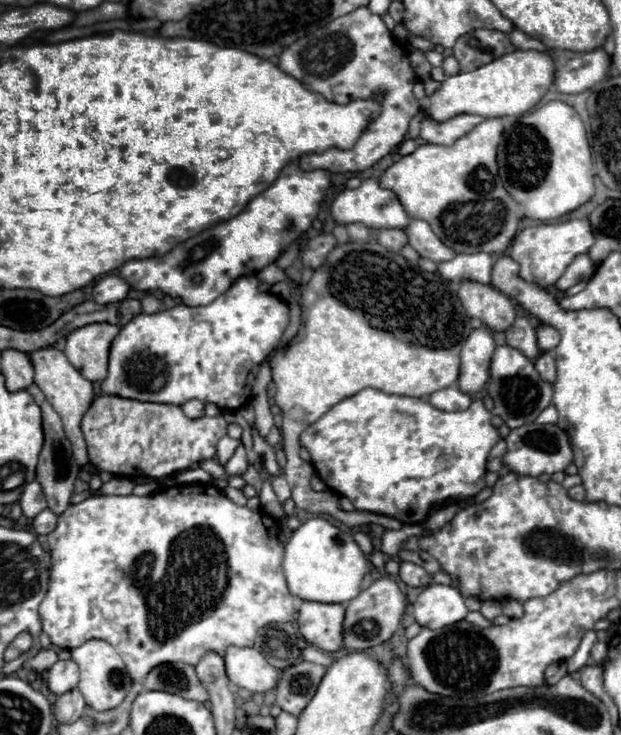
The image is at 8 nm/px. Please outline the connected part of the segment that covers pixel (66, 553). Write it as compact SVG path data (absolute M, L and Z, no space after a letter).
M175 485L165 491L137 497L137 495L101 495L87 497L77 505L69 505L63 515L59 515L59 523L53 533L47 535L49 553L51 553L51 573L49 573L49 591L41 601L39 615L43 623L43 631L51 637L51 643L61 649L75 649L89 639L103 639L111 643L123 661L127 663L127 671L133 681L143 681L143 675L157 667L159 663L187 663L197 665L201 657L209 651L223 657L227 647L251 647L259 627L265 627L271 621L285 623L295 617L295 597L289 593L285 575L283 575L283 543L279 541L279 523L267 513L251 511L249 507L235 505L225 497L221 489L215 485Z

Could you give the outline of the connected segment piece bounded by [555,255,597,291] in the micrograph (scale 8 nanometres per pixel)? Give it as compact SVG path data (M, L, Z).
M577 255L573 259L573 263L567 267L567 271L559 277L559 281L555 283L555 287L559 291L567 291L569 287L577 285L579 281L587 281L593 275L595 269L597 269L597 265L589 259L589 255Z

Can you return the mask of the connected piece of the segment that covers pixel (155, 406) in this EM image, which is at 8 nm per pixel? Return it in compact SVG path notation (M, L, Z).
M97 395L83 415L81 431L87 443L89 461L115 477L171 477L187 467L215 457L215 447L227 435L227 421L217 417L189 419L181 407L163 403L143 403L117 395Z

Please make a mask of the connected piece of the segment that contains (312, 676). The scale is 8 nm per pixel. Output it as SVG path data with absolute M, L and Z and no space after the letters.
M307 661L291 665L287 671L283 671L279 687L275 689L277 705L291 715L299 715L315 695L323 671L325 671L323 665Z

